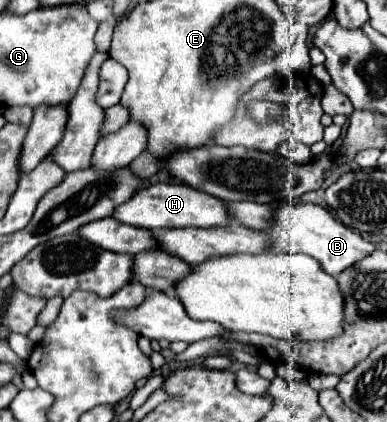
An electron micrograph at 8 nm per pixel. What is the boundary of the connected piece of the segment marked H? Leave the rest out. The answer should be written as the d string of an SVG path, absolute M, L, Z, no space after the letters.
M156 182L152 186L142 188L130 200L120 204L112 216L116 220L122 220L124 224L148 222L148 224L136 224L138 228L148 228L148 230L186 228L186 226L212 228L212 226L224 226L230 222L230 216L224 208L222 200L218 200L206 192L200 192L192 186L186 186L186 184L166 184L166 182Z

